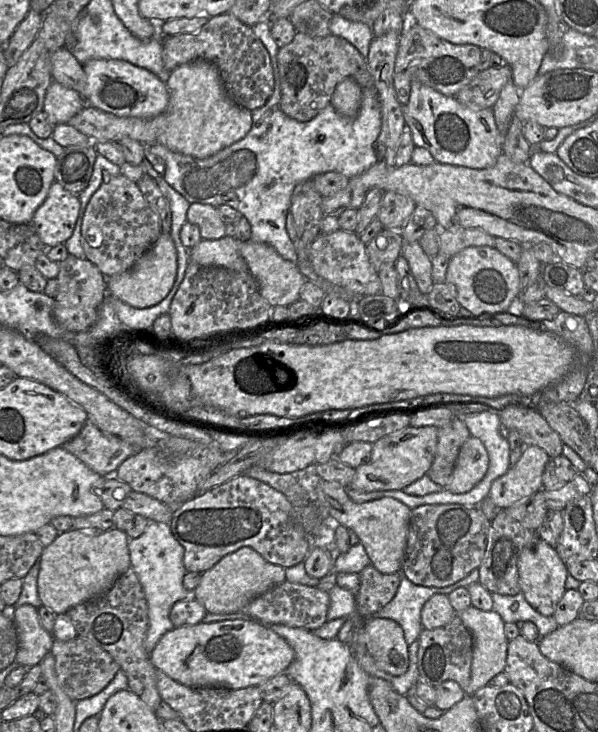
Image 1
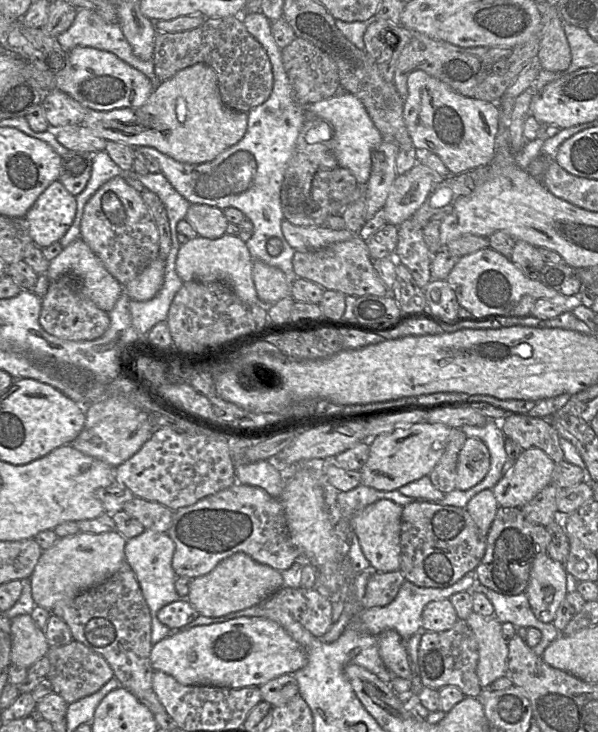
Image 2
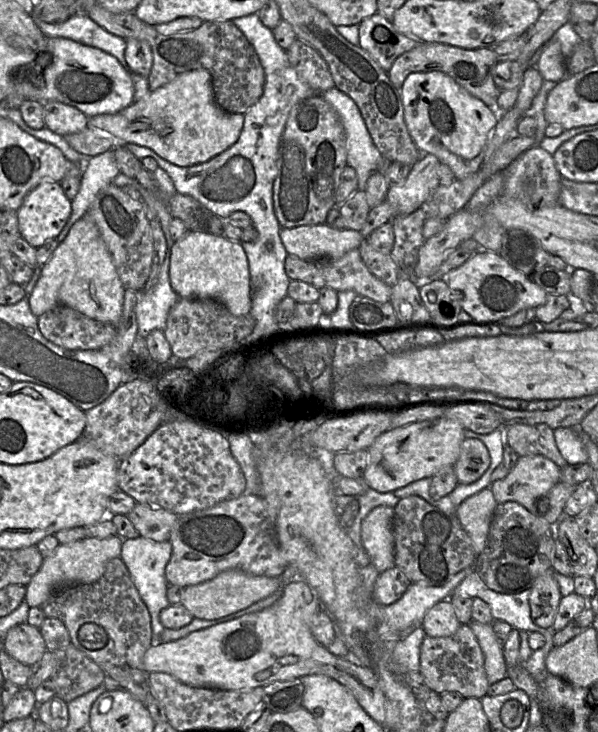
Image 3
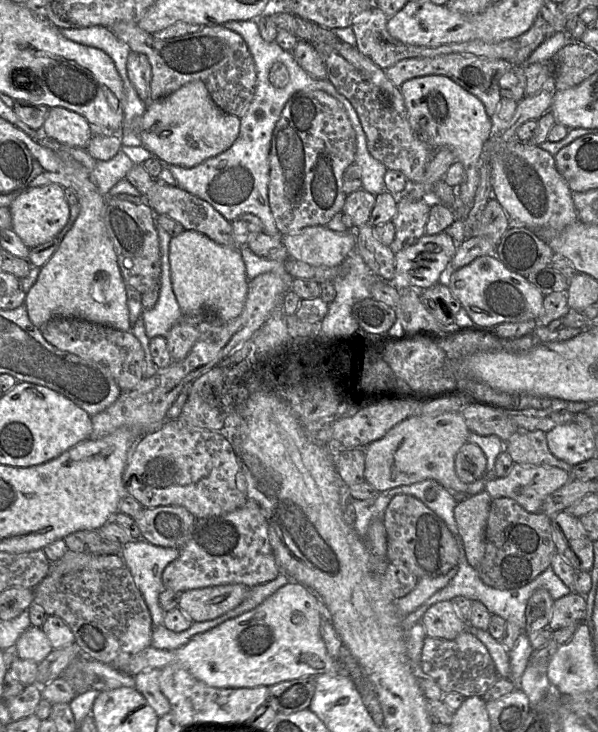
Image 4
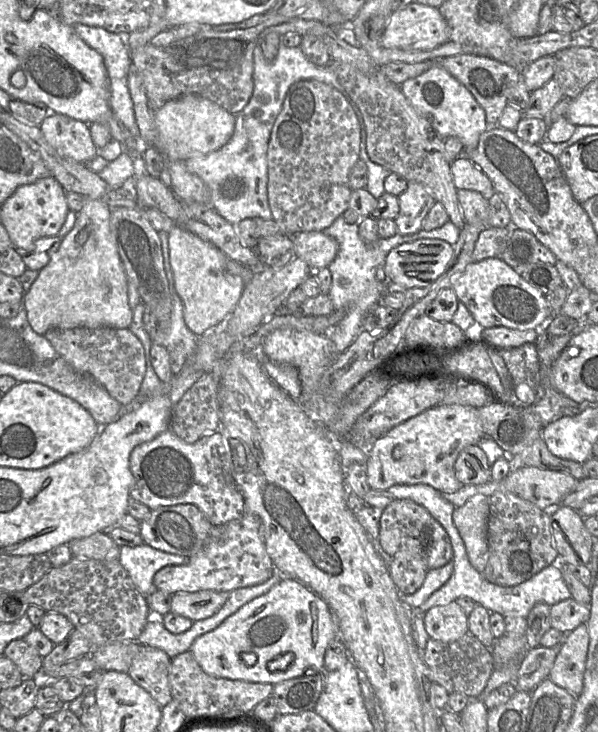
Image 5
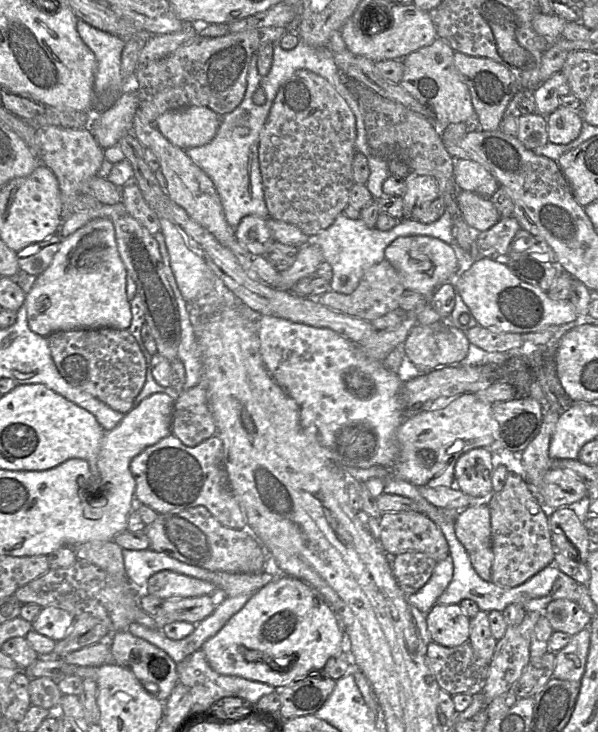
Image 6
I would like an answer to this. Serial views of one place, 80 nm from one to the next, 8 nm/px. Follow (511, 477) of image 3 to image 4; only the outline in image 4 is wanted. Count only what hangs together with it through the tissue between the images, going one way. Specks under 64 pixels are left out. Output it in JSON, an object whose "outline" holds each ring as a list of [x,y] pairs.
{"outline":[[[514,463],[507,476],[486,482],[484,491],[493,499],[511,498],[526,511],[536,513],[551,493],[570,480],[570,473],[553,466]]]}

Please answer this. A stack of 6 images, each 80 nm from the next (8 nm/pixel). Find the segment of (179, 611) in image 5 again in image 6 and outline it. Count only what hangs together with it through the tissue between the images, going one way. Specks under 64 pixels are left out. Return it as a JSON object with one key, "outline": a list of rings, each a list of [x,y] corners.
{"outline":[[[217,590],[211,595],[171,598],[164,601],[162,608],[153,617],[161,631],[164,625],[176,621],[200,623],[213,613],[217,602],[225,597],[227,596],[222,590]]]}

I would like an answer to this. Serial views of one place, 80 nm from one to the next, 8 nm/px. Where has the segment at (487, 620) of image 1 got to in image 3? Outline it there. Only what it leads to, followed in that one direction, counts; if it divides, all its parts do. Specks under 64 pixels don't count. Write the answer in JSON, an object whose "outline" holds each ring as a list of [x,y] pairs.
{"outline":[[[471,621],[470,625],[484,655],[484,667],[488,683],[494,684],[507,677],[507,664],[503,653],[503,641],[493,631],[491,624]]]}

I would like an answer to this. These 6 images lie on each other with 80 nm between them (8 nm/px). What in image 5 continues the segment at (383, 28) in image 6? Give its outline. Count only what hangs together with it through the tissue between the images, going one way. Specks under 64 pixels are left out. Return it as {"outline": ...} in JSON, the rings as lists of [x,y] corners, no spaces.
{"outline":[[[416,1],[392,11],[380,35],[385,48],[434,49],[449,41],[449,28],[439,9]]]}

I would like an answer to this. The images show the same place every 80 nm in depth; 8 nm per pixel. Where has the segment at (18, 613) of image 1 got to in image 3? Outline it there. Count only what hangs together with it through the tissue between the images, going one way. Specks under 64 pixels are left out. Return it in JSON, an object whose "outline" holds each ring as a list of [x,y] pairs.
{"outline":[[[28,622],[14,626],[3,639],[3,650],[15,660],[32,666],[47,651],[40,628]]]}

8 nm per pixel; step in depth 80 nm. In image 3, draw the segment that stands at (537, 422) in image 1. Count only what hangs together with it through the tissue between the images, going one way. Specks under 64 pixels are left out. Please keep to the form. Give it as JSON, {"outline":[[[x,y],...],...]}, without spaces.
{"outline":[[[514,424],[505,427],[505,441],[519,457],[542,455],[559,468],[568,463],[561,455],[554,437],[554,430],[546,424]]]}

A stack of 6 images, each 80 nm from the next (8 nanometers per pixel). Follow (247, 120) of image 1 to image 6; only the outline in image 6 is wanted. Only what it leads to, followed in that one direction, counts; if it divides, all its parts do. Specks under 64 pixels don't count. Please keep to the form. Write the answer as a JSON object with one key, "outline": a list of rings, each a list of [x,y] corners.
{"outline":[[[192,106],[163,113],[155,125],[168,141],[186,150],[209,143],[221,120],[220,115],[207,107]]]}

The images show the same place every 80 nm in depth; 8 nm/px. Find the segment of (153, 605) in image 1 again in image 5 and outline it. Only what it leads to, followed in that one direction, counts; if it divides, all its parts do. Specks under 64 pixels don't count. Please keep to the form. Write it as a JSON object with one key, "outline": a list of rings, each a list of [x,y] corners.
{"outline":[[[144,543],[135,547],[120,547],[119,556],[121,565],[145,597],[156,591],[153,577],[160,569],[166,566],[184,565],[188,559],[157,550]]]}

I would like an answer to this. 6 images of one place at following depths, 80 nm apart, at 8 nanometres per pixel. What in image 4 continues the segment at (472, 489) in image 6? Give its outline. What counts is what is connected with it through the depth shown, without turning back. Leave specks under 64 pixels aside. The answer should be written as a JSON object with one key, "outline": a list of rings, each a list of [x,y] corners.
{"outline":[[[466,442],[455,457],[454,470],[464,483],[473,483],[485,475],[487,459],[483,450],[476,444]]]}

